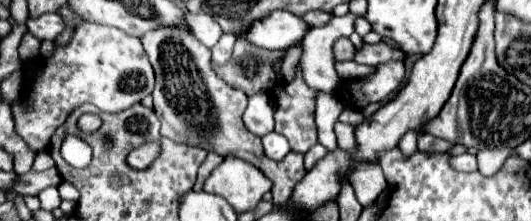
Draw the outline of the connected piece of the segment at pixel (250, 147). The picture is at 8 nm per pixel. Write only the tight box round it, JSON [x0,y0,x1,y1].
[141,28,305,204]

